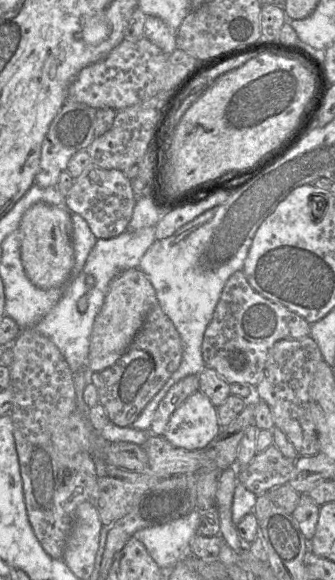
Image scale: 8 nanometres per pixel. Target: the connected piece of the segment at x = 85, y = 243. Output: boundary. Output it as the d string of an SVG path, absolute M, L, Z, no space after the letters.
M71 213L71 222L73 227L74 265L70 274L70 280L73 280L82 271L97 238L92 233L86 220L78 213Z

